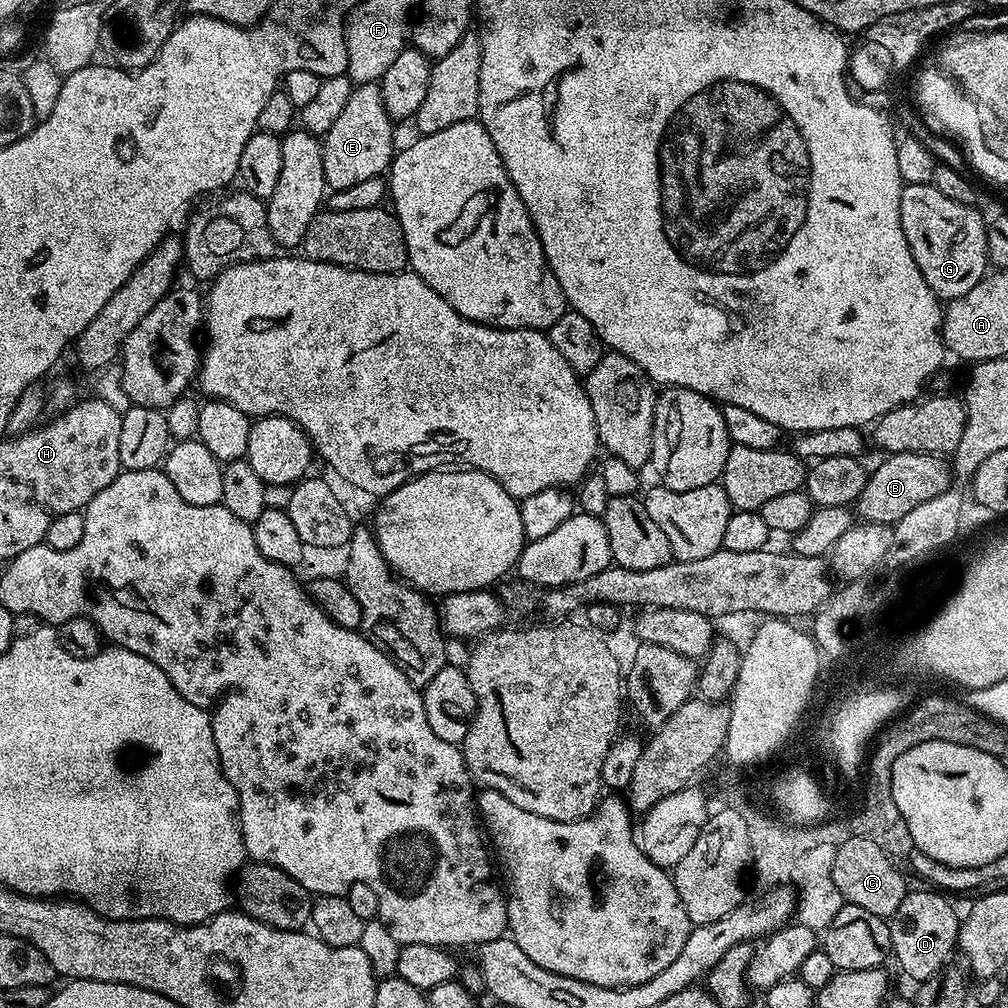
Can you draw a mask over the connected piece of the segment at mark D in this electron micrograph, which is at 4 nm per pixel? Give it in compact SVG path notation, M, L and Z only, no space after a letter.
M910 890L898 910L888 920L892 956L896 964L915 982L929 980L934 973L949 963L948 960L958 948L960 938L961 917L956 917L956 908L947 900L947 895L936 890L916 892Z

